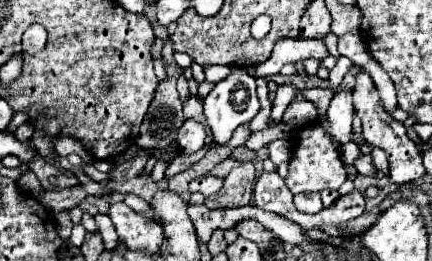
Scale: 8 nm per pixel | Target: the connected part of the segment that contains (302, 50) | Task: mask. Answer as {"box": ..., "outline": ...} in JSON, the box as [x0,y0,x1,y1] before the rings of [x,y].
{"box":[248,40,328,78],"outline":[[[280,40],[278,46],[274,46],[274,52],[270,56],[270,60],[266,60],[264,64],[258,64],[254,68],[248,68],[248,72],[254,78],[260,76],[272,76],[278,74],[280,68],[288,62],[298,62],[298,60],[306,60],[306,58],[316,58],[316,60],[324,60],[328,56],[328,48],[322,40]]]}

